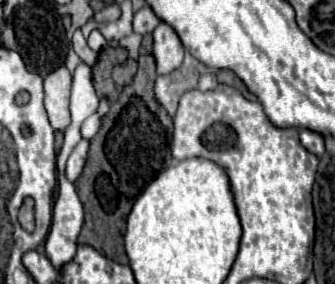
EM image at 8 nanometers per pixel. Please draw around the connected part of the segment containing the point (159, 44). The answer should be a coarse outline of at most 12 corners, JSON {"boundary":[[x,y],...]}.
{"boundary":[[166,22],[154,30],[152,56],[158,74],[174,72],[184,46]]}

